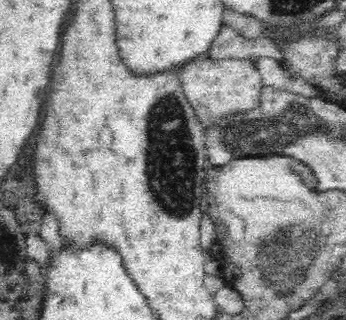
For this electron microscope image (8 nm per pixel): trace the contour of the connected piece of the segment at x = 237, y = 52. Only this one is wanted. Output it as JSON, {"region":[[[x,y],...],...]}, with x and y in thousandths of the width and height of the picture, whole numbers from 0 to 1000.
{"region":[[[642,84],[592,178],[604,188],[699,184],[740,188],[757,178],[795,184],[832,213],[832,188],[812,153],[777,116],[702,119],[662,84]]]}

